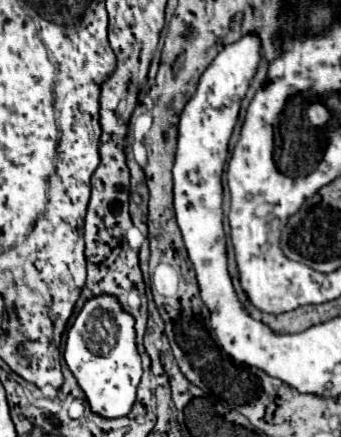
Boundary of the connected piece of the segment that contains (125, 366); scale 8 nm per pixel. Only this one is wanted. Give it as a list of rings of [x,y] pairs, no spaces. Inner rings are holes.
[[[103,293],[85,301],[67,331],[63,357],[97,415],[115,419],[131,411],[141,381],[141,357],[135,345],[135,319],[121,307],[117,297]]]

